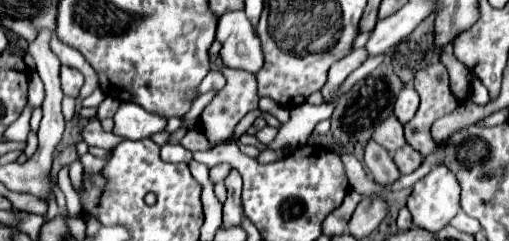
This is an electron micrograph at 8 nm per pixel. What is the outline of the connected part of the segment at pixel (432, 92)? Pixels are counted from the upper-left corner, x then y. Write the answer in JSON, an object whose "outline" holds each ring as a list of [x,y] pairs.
{"outline":[[[441,62],[420,69],[414,77],[414,87],[420,93],[420,107],[414,119],[404,125],[406,143],[410,143],[422,155],[428,155],[436,149],[430,137],[432,123],[442,115],[454,111],[458,99],[450,91],[449,76]]]}

